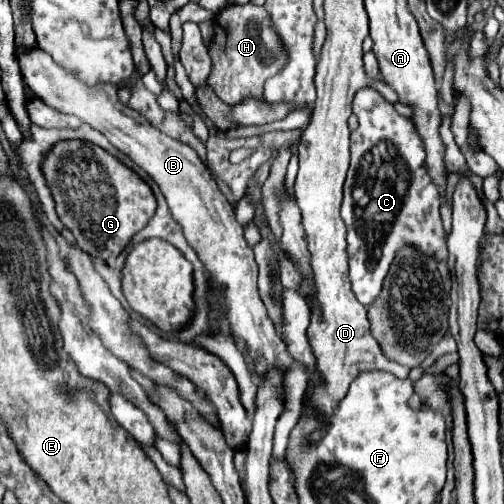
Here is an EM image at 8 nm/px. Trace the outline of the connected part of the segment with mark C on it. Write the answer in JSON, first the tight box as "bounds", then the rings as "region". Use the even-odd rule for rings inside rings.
{"bounds":[342,88,448,308],"region":[[[374,88],[358,90],[352,108],[359,126],[350,135],[351,157],[344,184],[342,218],[348,228],[352,292],[368,308],[380,294],[388,268],[400,248],[412,246],[416,252],[432,256],[438,262],[448,258],[448,250],[438,210],[442,194],[428,174],[424,142],[414,122],[400,116]],[[376,148],[384,148],[384,154],[378,154],[380,160],[364,162],[364,156]]]}

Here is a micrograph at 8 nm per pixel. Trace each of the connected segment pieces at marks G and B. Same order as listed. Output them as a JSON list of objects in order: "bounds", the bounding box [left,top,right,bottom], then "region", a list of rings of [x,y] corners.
[{"bounds":[42,142,156,260],"region":[[[56,142],[42,160],[42,174],[52,190],[62,224],[74,234],[84,252],[102,260],[116,258],[156,212],[156,198],[150,186],[118,158],[90,142]]]},{"bounds":[16,46,292,376],"region":[[[16,46],[16,58],[26,86],[44,104],[64,114],[74,114],[82,122],[100,130],[120,152],[124,152],[134,164],[138,164],[154,178],[174,214],[174,220],[184,228],[184,236],[206,266],[214,288],[220,290],[226,286],[222,302],[228,306],[230,334],[238,342],[246,344],[250,356],[254,358],[258,376],[264,374],[268,366],[280,366],[280,370],[286,372],[292,358],[286,350],[286,344],[276,334],[272,322],[268,322],[268,314],[264,310],[256,284],[258,266],[254,262],[252,248],[244,240],[244,228],[238,224],[234,208],[224,198],[198,154],[190,146],[162,134],[144,116],[124,106],[116,96],[114,84],[98,82],[96,86],[88,86],[74,72],[68,72],[56,64],[52,56],[40,48]]]}]

